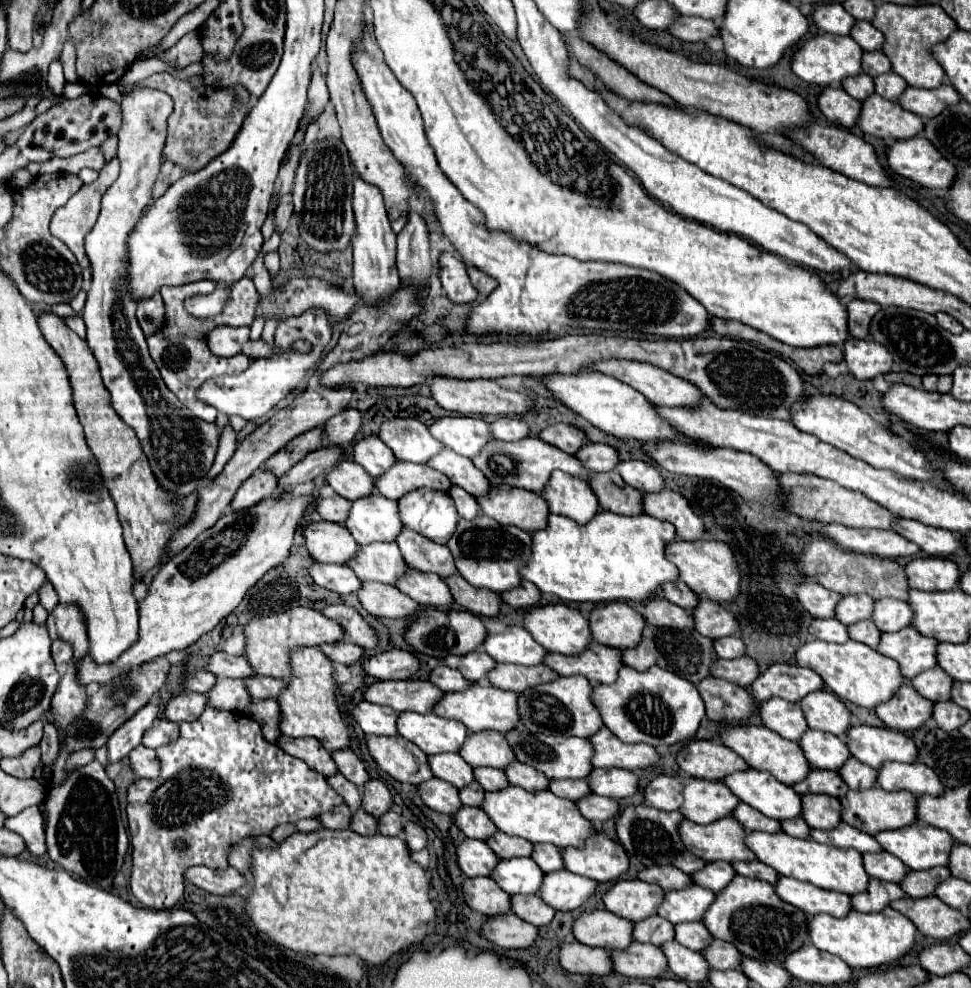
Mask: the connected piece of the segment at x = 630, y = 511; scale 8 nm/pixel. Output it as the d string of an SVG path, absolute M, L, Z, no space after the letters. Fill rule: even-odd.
M617 470L601 472L601 474L591 472L587 482L603 510L609 510L613 514L625 514L625 516L635 516L643 512L641 492L625 484L623 478L617 474Z

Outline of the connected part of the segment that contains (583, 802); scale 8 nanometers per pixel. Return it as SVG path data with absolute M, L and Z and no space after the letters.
M587 794L585 798L577 800L575 806L591 822L605 822L619 812L617 800L605 798L605 796L599 796L599 794Z

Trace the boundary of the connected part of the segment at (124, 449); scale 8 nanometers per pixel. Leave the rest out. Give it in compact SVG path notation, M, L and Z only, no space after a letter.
M41 314L39 326L45 340L57 352L69 374L73 402L77 405L77 416L83 426L87 446L97 458L103 482L109 488L111 498L117 506L119 522L123 526L125 544L133 558L135 574L143 580L149 572L155 572L155 568L163 560L169 538L193 516L193 510L197 506L197 492L189 494L187 498L173 498L173 494L157 486L157 480L149 470L149 462L141 450L137 436L133 434L133 428L125 426L125 422L121 422L121 418L117 418L117 412L109 406L109 394L105 386L101 386L99 378L99 364L87 342L81 340L73 330L69 330L55 314Z

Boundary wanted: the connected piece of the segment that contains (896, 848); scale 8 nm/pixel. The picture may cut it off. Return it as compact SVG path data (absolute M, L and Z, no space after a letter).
M923 822L903 826L899 830L881 830L873 834L881 848L897 856L909 870L929 870L933 866L947 866L949 850L955 840Z

